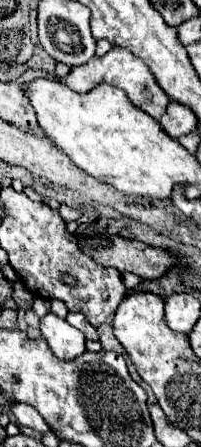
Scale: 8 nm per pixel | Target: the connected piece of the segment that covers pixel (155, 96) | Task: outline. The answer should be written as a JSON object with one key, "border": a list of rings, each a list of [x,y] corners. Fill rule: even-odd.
{"border":[[[113,47],[107,55],[93,57],[85,65],[73,67],[71,73],[65,77],[65,85],[77,93],[89,93],[99,83],[107,83],[107,85],[123,89],[127,93],[127,97],[131,99],[131,103],[135,107],[139,107],[141,111],[145,111],[147,115],[151,115],[155,121],[159,121],[163,117],[163,113],[169,105],[169,97],[165,93],[161,93],[161,89],[157,89],[157,83],[151,75],[149,67],[145,63],[141,63],[137,57],[133,57],[133,53],[129,53],[129,49]]]}

